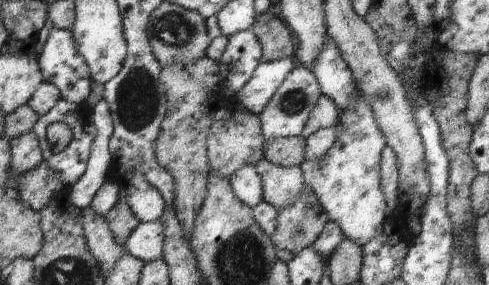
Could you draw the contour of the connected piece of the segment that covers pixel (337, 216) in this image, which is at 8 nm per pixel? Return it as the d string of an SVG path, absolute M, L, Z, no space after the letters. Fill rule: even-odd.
M355 88L355 106L347 111L340 112L338 122L334 128L337 130L336 142L328 149L327 154L322 159L303 161L301 169L308 185L317 196L322 208L328 213L330 221L336 221L346 238L357 242L361 247L368 241L376 238L382 232L386 220L387 204L384 193L380 188L380 161L381 152L387 146L386 139L379 129L377 120L372 109L363 99L361 93Z

